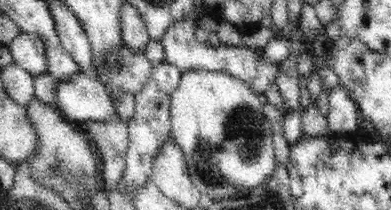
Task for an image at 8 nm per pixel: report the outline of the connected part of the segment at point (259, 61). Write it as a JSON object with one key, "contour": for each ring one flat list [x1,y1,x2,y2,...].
{"contour":[[193,19,184,20,181,23,175,23,160,41,165,49,166,60,181,70,189,71,193,68,209,69,209,72,225,72,228,76,233,76,241,80,246,87,252,89,256,96,265,94,270,90,271,85,276,83,276,77,279,73,278,63,273,63,263,56,259,56,253,49,245,46,229,46,211,44,201,44,196,39,195,25]]}

